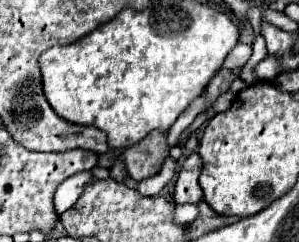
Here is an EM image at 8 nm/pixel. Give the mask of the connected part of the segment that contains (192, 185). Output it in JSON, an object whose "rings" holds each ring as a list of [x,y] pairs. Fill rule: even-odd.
{"rings":[[[192,153],[184,163],[176,179],[174,201],[176,203],[198,203],[202,199],[202,189],[198,185],[198,177],[202,171],[202,159],[198,153]]]}

